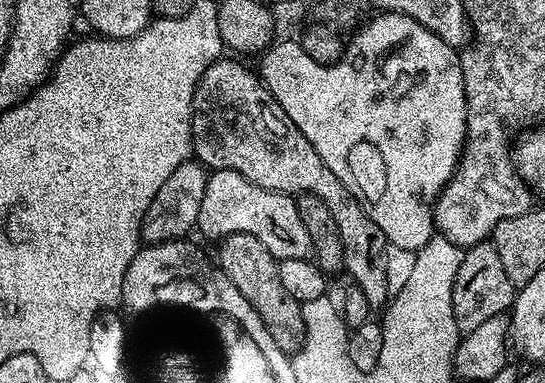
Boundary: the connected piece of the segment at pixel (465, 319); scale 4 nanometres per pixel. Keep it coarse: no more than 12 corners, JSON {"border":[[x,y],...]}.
{"border":[[493,243],[465,249],[452,290],[459,333],[509,313],[516,287]]}

